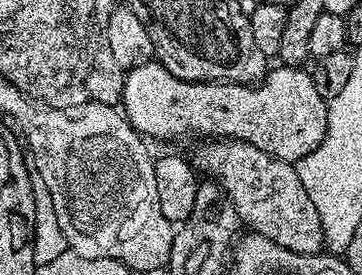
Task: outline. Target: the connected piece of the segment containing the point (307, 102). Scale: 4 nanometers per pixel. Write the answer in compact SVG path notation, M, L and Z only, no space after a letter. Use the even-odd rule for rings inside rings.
M151 61L140 65L139 67L131 67L125 72L122 81L122 97L120 100L121 110L124 112L126 120L134 126L135 131L143 137L151 135L154 139L174 139L177 135L182 135L185 131L195 131L198 135L206 135L202 137L217 137L220 139L239 139L248 145L256 145L256 149L264 149L264 153L274 155L278 159L282 159L285 163L297 164L298 160L308 157L308 153L312 153L312 149L316 149L320 145L320 141L324 141L326 130L328 129L328 100L320 97L314 84L314 76L309 70L299 69L297 67L288 67L278 65L278 68L267 70L266 76L259 79L256 83L186 83L180 77L176 77L172 73L168 73L168 69L164 69L161 63Z

